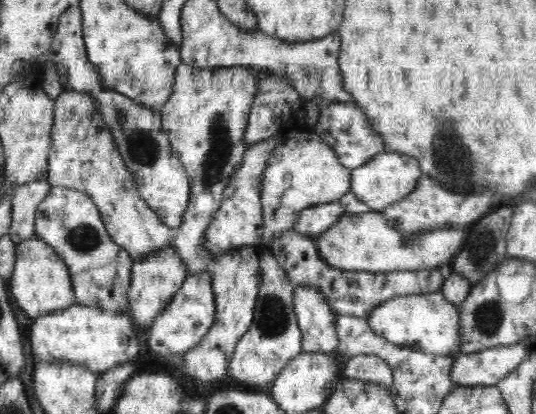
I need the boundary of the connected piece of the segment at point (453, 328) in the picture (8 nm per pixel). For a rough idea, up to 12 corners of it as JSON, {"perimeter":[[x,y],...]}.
{"perimeter":[[441,291],[398,295],[367,316],[401,347],[454,357],[458,307]]}

